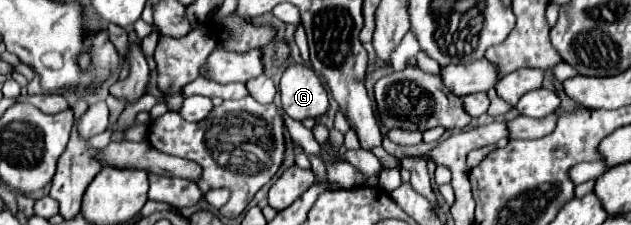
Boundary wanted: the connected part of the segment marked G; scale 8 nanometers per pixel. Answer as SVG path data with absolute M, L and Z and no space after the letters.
M290 64L280 80L282 108L294 120L320 118L328 110L328 92L306 64Z

